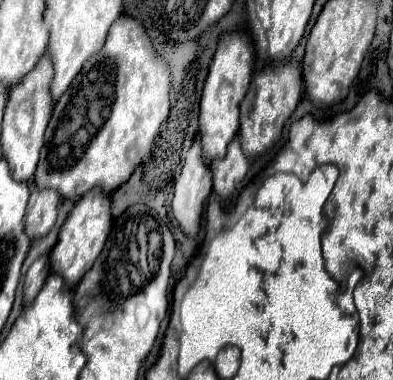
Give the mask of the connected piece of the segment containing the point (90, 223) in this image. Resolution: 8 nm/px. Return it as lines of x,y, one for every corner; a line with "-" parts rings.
96,187
96,189
88,191
66,217
66,221
60,229
60,235
58,235
58,243
54,245
54,249
50,253
50,263
52,263
52,271
64,279
64,285
68,289
76,287
76,283
82,279
82,275
86,275
86,271
90,271
90,267
98,259
100,251
104,249
106,237
112,227
110,205
112,205
110,195
106,195
100,187

